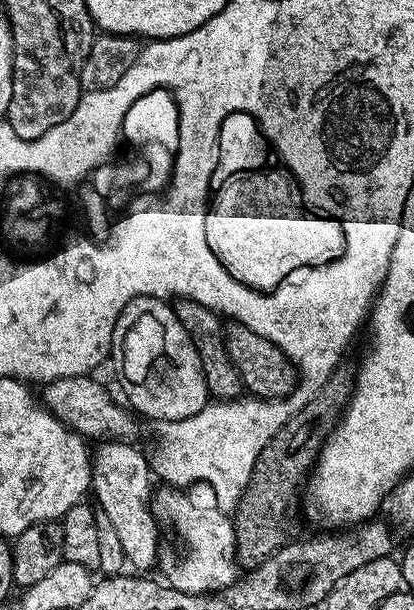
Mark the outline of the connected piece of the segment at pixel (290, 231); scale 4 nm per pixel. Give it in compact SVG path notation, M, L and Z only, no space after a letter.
M259 169L253 173L240 174L217 188L215 195L218 196L215 199L213 196L206 213L208 245L235 281L245 283L255 291L268 292L283 286L291 276L298 273L298 263L304 264L307 269L322 267L334 261L334 255L338 255L338 251L344 251L342 247L344 231L338 231L334 223L302 219L302 215L294 211L290 195L286 195L286 183L282 183L282 179L274 179L274 169Z

